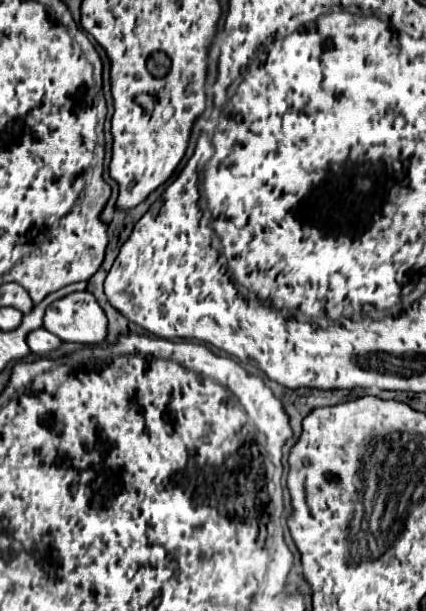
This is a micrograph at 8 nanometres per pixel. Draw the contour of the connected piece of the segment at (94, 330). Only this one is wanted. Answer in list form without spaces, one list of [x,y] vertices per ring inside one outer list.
[[[77,291],[51,303],[43,327],[61,341],[101,345],[107,339],[107,317],[89,291]]]

